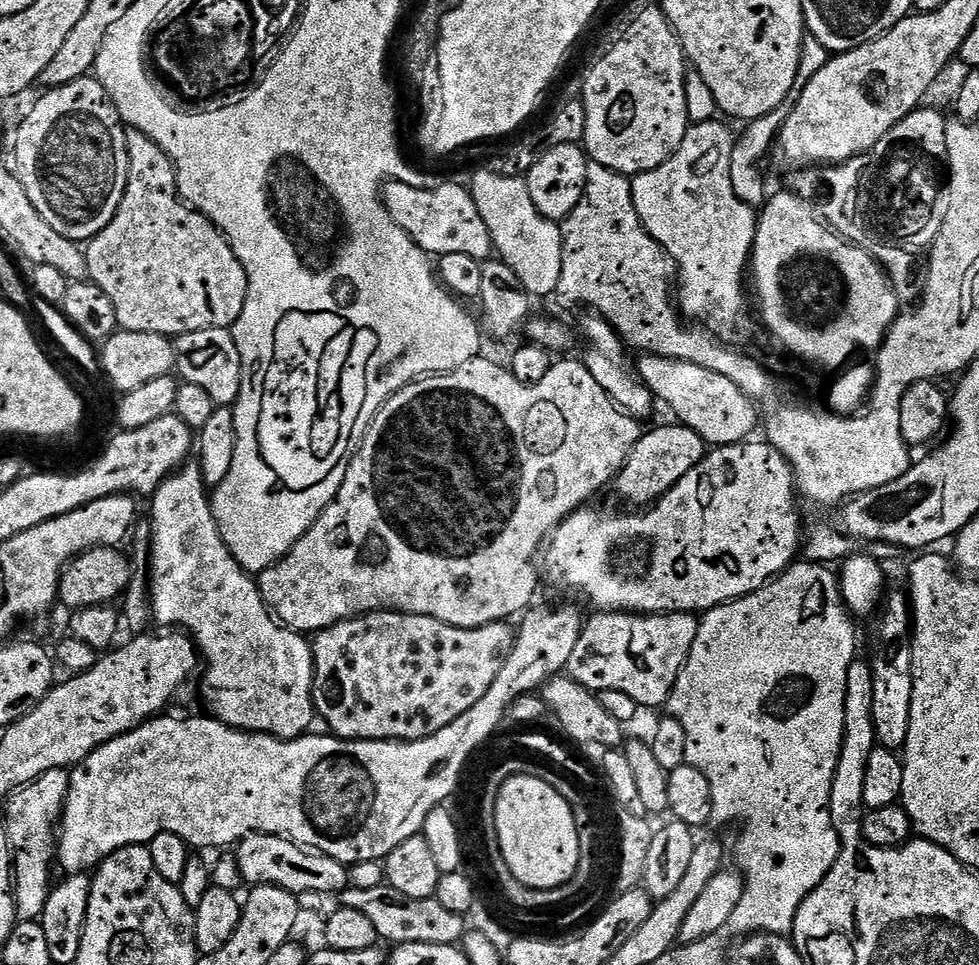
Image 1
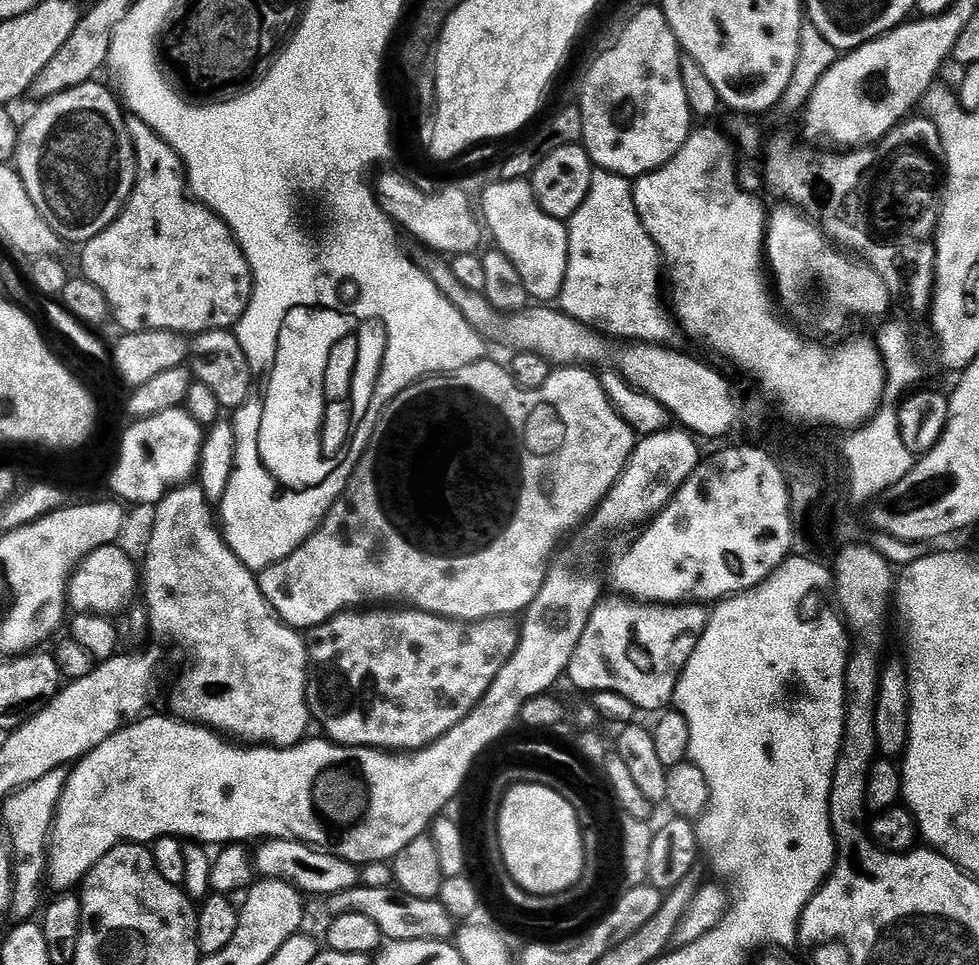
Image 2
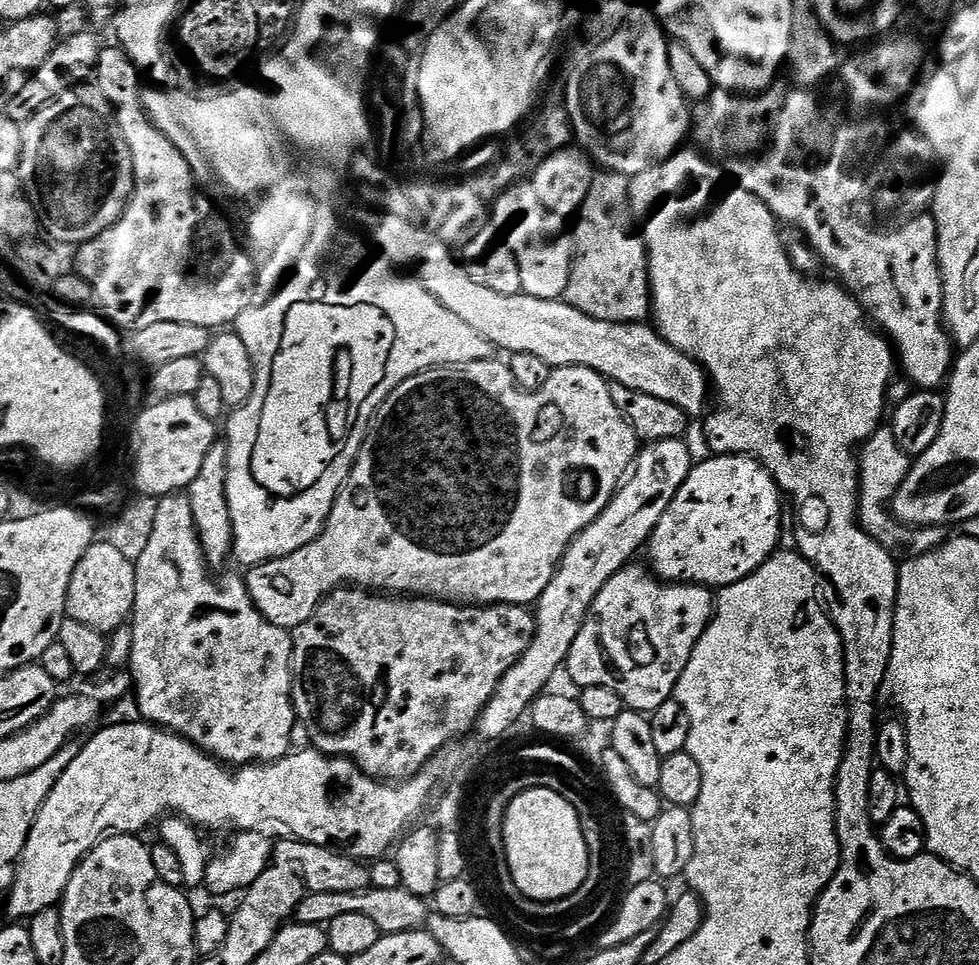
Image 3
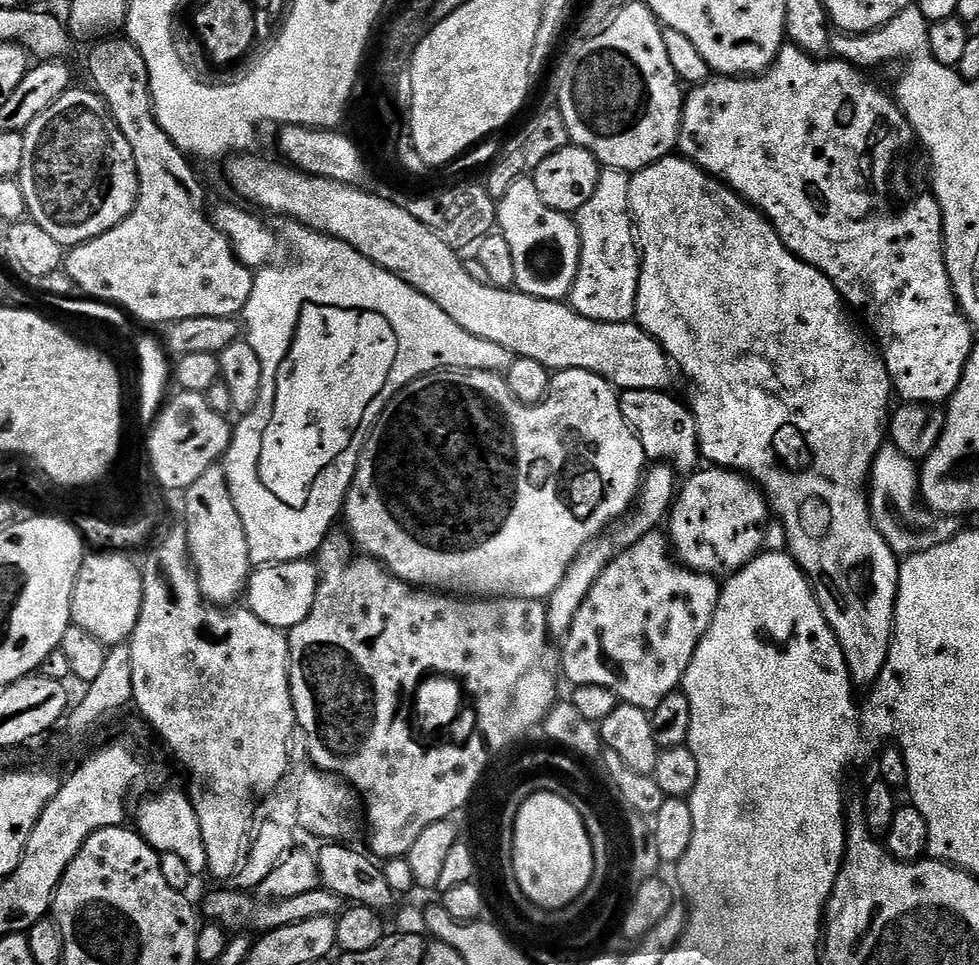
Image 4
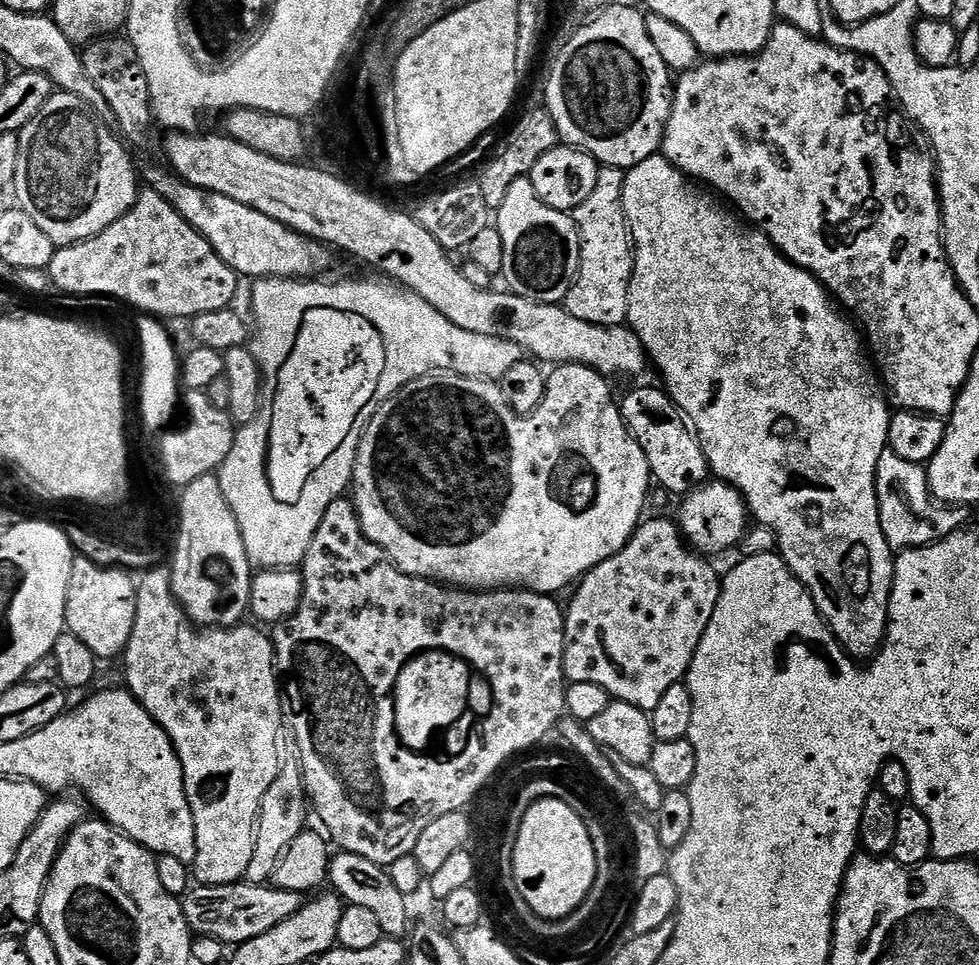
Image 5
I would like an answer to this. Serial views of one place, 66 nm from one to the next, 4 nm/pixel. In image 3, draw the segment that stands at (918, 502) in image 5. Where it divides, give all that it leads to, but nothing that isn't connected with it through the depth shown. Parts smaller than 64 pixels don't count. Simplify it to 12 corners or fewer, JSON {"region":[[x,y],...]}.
{"region":[[891,427],[859,449],[861,528],[897,557],[945,543],[890,511],[910,458]]}

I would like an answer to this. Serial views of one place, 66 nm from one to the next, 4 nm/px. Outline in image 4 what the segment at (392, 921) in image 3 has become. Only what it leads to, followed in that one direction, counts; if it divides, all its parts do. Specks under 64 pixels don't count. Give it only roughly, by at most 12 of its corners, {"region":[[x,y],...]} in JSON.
{"region":[[323,886],[285,900],[210,893],[205,921],[263,934],[335,917],[346,901]]}

